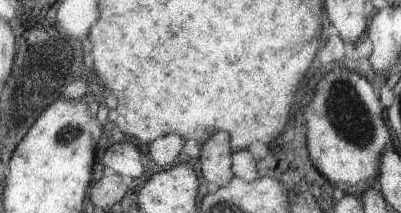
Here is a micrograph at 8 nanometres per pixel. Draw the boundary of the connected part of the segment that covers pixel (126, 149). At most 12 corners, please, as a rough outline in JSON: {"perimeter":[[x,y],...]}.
{"perimeter":[[115,144],[103,166],[119,176],[141,178],[147,156],[135,144]]}

